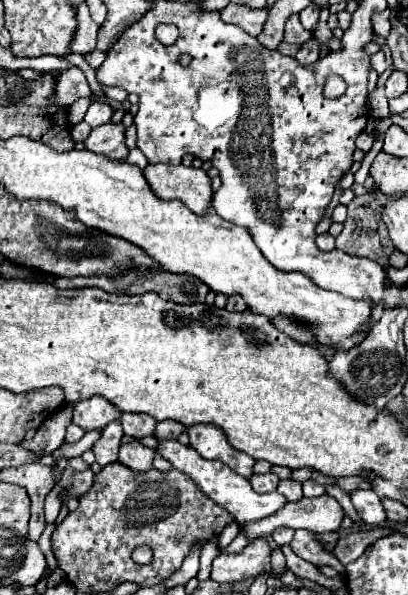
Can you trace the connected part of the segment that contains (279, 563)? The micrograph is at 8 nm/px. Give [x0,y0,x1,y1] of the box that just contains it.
[271,548,286,579]

